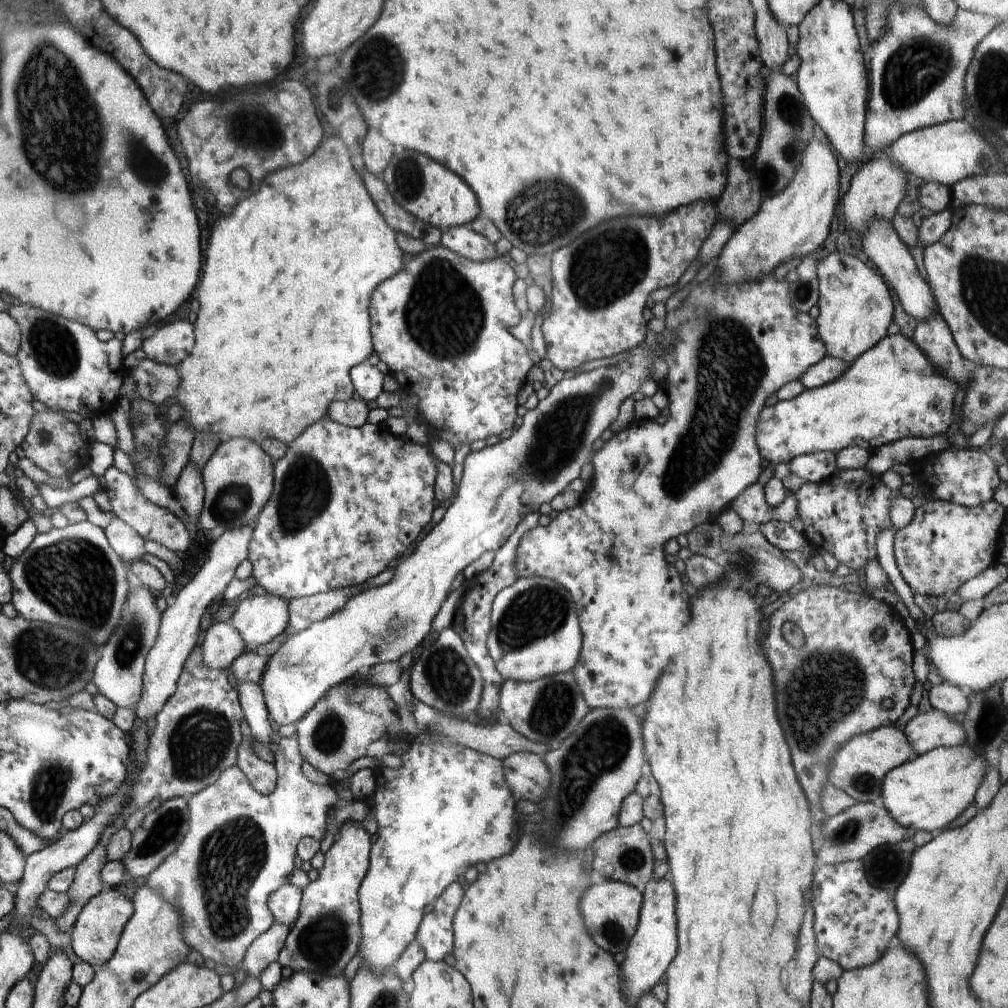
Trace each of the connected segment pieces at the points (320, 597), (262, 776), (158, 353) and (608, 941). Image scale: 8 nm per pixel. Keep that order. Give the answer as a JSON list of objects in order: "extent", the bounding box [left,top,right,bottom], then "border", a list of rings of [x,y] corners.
[{"extent":[288,585,368,636],"border":[[[358,585],[291,599],[288,601],[288,636],[306,630],[313,622],[327,620],[329,616],[343,608],[350,597],[366,590],[368,590],[366,586]]]},{"extent":[237,718,277,794],"border":[[[244,718],[240,722],[242,732],[241,745],[237,748],[237,765],[247,776],[252,788],[260,794],[270,794],[277,783],[277,772],[274,763],[262,760],[254,750],[253,738]]]},{"extent":[141,320,194,368],"border":[[[182,320],[164,324],[151,336],[144,337],[141,348],[146,358],[177,368],[194,348],[192,326]]]},{"extent":[580,880,642,955],"border":[[[603,880],[588,888],[581,898],[580,908],[592,940],[613,955],[625,951],[639,923],[642,901],[642,893],[635,886],[620,881]]]}]

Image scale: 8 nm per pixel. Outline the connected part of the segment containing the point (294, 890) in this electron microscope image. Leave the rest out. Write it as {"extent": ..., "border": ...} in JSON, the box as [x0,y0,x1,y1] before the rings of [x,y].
{"extent":[267,881,301,928],"border":[[[288,881],[286,885],[282,885],[280,889],[270,894],[267,905],[273,914],[273,919],[290,928],[299,917],[301,902],[301,888]]]}

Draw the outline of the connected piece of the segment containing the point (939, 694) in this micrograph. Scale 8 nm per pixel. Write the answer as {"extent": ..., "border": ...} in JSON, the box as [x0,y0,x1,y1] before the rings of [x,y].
{"extent":[929,680,969,717],"border":[[[939,680],[936,685],[929,685],[929,700],[934,709],[951,717],[966,712],[969,707],[968,693],[944,680]]]}

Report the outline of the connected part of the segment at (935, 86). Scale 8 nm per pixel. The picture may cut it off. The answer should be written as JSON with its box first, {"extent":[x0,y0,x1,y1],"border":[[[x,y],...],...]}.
{"extent":[865,5,1001,152],"border":[[[896,5],[887,14],[887,35],[884,35],[869,52],[870,64],[870,100],[867,100],[865,120],[866,146],[870,152],[890,146],[903,134],[937,125],[946,121],[960,121],[964,118],[967,108],[965,99],[965,76],[968,65],[974,58],[974,53],[980,41],[1001,23],[998,17],[982,13],[958,9],[955,20],[950,24],[938,24],[930,15],[916,5]]]}

